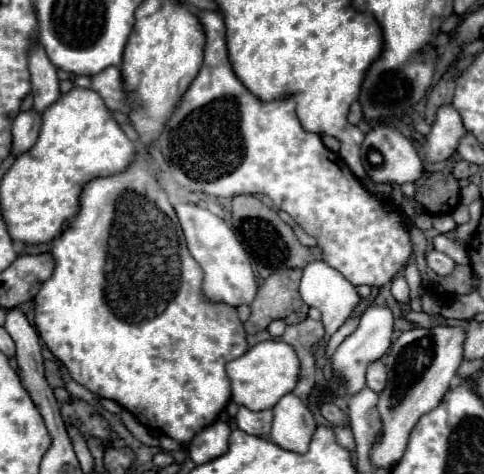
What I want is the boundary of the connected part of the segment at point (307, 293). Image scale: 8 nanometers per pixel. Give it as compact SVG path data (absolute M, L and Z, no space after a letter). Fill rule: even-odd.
M311 261L303 267L303 277L301 277L301 285L299 285L299 293L303 297L303 301L309 305L309 307L317 307L321 313L323 313L323 325L325 325L325 339L313 349L315 353L321 349L321 345L341 327L341 323L345 323L353 309L357 307L357 303L361 301L361 295L357 293L357 287L353 283L349 283L337 269L329 267L329 263L325 261Z

